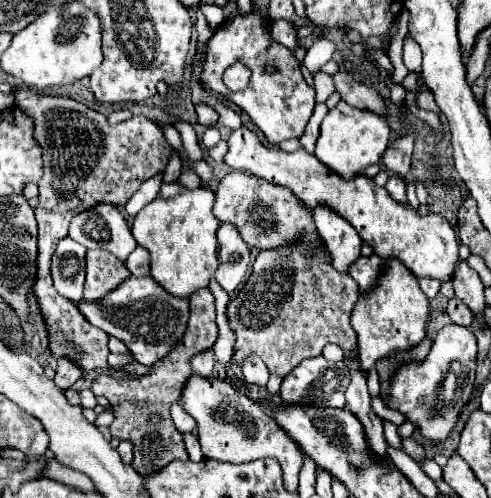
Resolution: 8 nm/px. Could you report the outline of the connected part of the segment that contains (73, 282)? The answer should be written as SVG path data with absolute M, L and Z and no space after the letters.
M72 238L60 240L54 256L52 256L52 280L54 288L68 300L82 300L86 272L86 248L74 242Z

